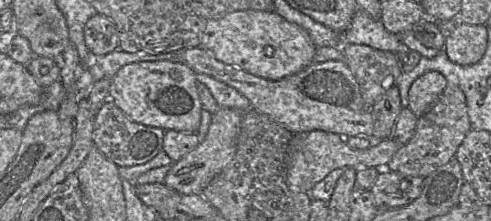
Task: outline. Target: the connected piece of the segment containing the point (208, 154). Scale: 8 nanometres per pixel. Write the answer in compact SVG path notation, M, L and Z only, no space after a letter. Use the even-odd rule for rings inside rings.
M219 108L213 113L205 139L171 165L163 184L184 195L201 194L209 182L233 159L242 118L243 112L233 108Z

